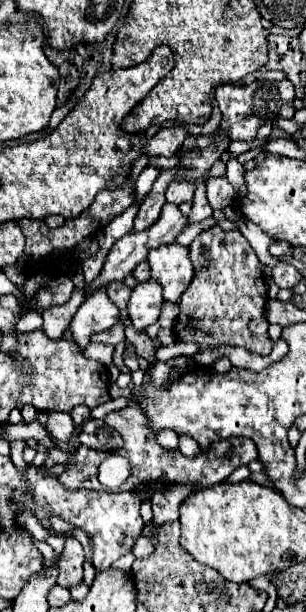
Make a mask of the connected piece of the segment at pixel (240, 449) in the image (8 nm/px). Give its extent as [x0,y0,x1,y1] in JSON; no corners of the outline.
[104,400,258,488]

